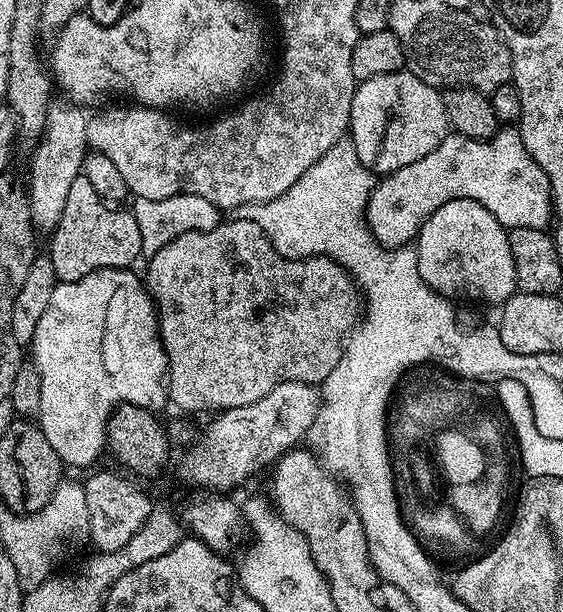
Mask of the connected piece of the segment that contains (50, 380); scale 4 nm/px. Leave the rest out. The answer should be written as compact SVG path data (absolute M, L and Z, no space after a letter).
M127 267L102 269L82 277L78 281L70 281L69 283L57 282L54 293L50 297L50 305L46 305L46 313L42 313L42 321L38 321L38 329L34 329L30 350L32 350L33 359L31 359L31 362L36 370L40 372L38 426L42 429L46 441L50 441L50 446L54 448L54 453L58 453L61 463L69 468L88 466L88 468L91 468L93 466L91 463L100 454L105 454L108 445L108 419L121 403L157 409L156 407L165 406L168 398L168 388L166 386L168 358L164 352L164 346L160 343L160 321L156 318L156 305L152 301L152 294L148 292L143 278L139 274L135 275L134 272L135 270Z

